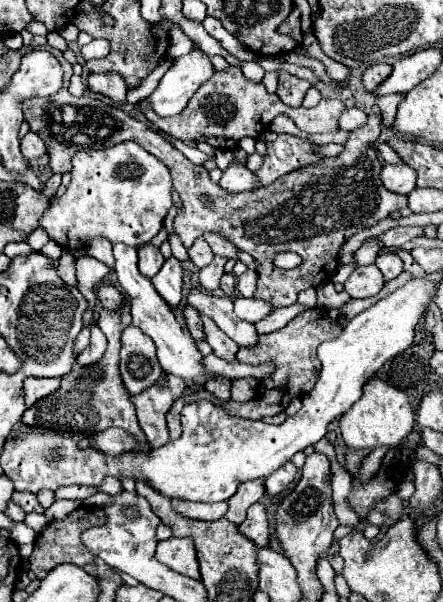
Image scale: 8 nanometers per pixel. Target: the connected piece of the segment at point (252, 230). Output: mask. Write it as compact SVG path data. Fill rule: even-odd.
M48 44L40 46L40 49L52 53L61 63L64 70L62 88L50 98L24 100L22 110L30 130L38 134L48 148L52 170L58 174L70 172L74 152L84 148L108 148L128 140L138 142L144 150L160 158L170 168L174 188L184 204L174 220L174 230L180 236L180 242L188 248L196 238L204 234L204 230L220 230L224 238L228 238L236 248L248 252L256 260L258 286L254 298L264 300L272 306L290 306L294 304L300 290L330 282L338 268L338 248L346 238L374 226L382 218L390 216L390 212L408 206L406 196L386 190L380 182L382 162L378 160L374 148L380 136L378 114L370 114L368 122L362 128L350 132L348 140L344 142L344 152L336 158L322 158L312 166L298 168L266 188L228 194L208 178L208 170L204 166L192 164L164 136L152 132L146 124L130 118L120 108L108 106L98 98L74 98L68 91L73 66L64 59L62 51L53 49ZM202 196L208 196L212 200L212 206L206 206L202 202ZM284 250L300 254L304 260L302 266L290 272L274 268L274 254Z

